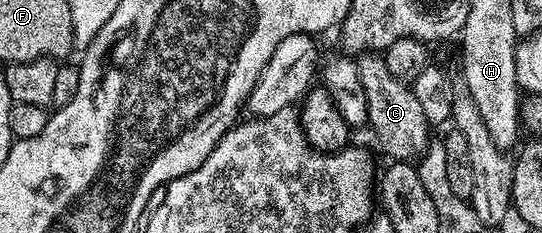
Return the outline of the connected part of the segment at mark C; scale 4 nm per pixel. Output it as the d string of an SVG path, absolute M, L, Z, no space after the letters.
M367 52L357 59L358 76L360 78L360 88L364 90L364 100L368 108L366 117L369 129L374 129L374 134L378 137L378 144L383 152L387 154L387 159L396 162L410 162L421 158L426 151L428 141L431 139L432 127L424 120L424 112L420 109L420 104L416 101L413 89L407 83L396 80L392 72L388 72L388 64L385 57L374 52Z

